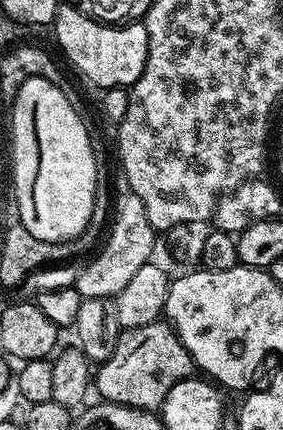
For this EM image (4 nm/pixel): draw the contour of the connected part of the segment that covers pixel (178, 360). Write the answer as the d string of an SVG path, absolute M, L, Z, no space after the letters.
M160 320L141 328L123 330L111 358L98 367L93 386L96 391L99 389L98 397L104 402L155 412L162 407L169 388L183 378L192 377L192 374L189 352L181 344L171 323Z

